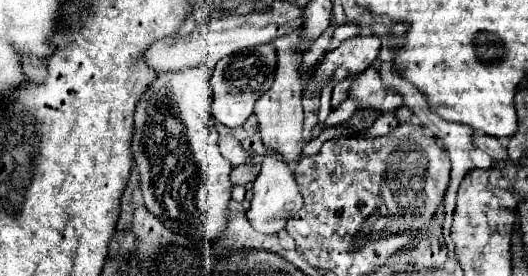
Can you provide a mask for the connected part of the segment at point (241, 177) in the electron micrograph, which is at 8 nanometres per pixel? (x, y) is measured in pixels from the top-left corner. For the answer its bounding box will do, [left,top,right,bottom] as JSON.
[230,154,262,186]

